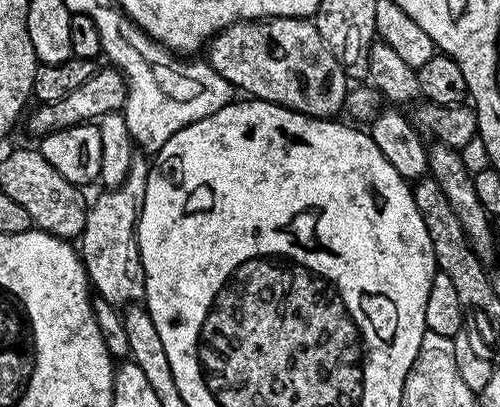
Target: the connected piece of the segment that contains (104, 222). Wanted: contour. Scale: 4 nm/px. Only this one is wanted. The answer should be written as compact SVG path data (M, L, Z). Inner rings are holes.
M136 154L129 162L129 174L121 186L100 191L100 196L90 201L85 230L77 240L77 251L87 272L90 287L97 296L114 306L138 304L145 297L145 270L139 253L139 215L145 202L145 186L149 160Z

